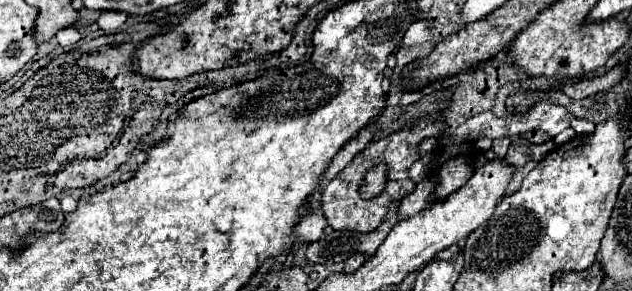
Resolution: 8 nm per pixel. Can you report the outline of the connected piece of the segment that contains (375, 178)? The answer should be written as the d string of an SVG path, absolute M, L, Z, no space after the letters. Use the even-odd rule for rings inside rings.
M380 163L380 165L370 169L369 174L365 175L360 186L360 194L364 199L378 197L384 191L384 187L386 187L386 173L388 173L388 167L384 163Z

